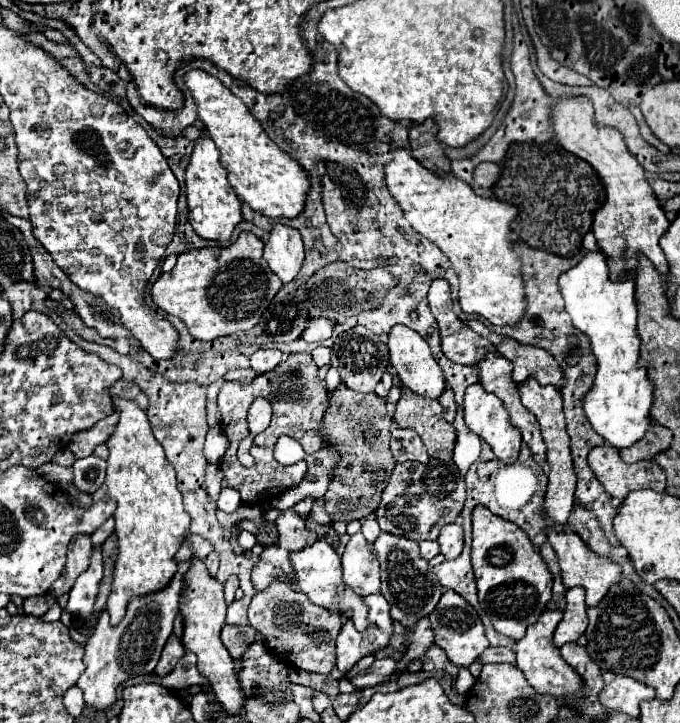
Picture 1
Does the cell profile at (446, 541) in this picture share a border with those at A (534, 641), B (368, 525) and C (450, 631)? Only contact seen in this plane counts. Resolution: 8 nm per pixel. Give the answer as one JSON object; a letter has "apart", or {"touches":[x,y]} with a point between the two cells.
{"A":"apart","B":"apart","C":"apart"}

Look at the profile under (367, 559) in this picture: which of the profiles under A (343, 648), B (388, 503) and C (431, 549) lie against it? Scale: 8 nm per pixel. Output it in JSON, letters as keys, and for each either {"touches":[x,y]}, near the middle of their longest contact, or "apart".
{"A":{"touches":[371,593]},"B":"apart","C":"apart"}

